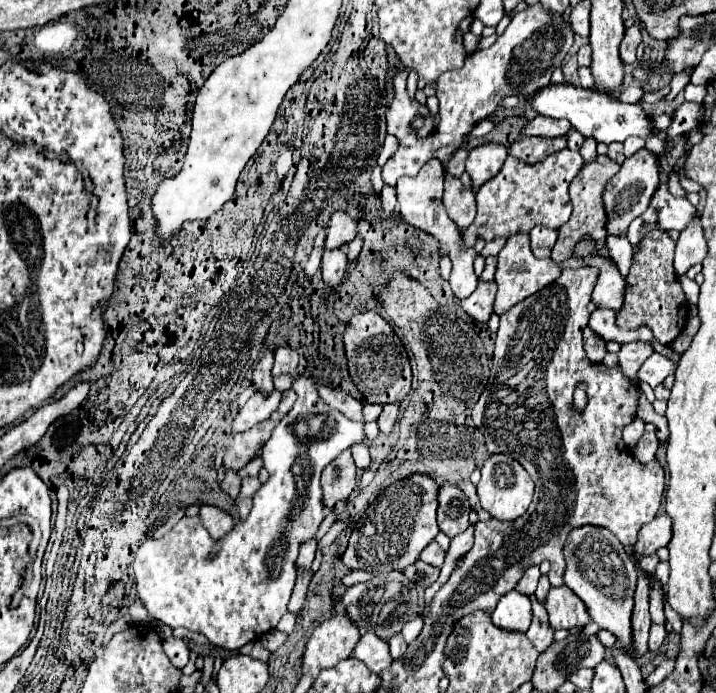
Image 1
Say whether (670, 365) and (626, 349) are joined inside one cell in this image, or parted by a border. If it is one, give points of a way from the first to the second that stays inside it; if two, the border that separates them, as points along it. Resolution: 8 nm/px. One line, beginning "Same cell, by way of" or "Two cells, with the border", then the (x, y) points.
Two cells, with the border (640, 382), (638, 377), (638, 371), (641, 369), (641, 366), (647, 361), (647, 358), (649, 358), (649, 356), (652, 356), (654, 352)

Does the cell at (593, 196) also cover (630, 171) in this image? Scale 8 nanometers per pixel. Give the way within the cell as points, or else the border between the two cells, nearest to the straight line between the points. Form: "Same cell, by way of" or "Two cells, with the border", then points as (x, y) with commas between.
Two cells, with the border (608, 235), (608, 230), (606, 229), (608, 216), (603, 194), (609, 180), (617, 174), (621, 169), (621, 165)

